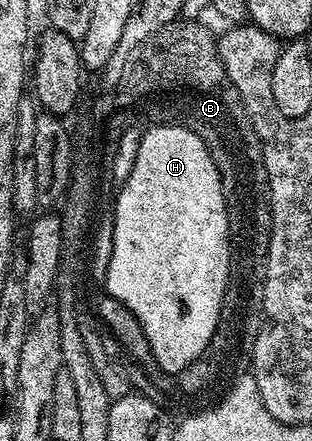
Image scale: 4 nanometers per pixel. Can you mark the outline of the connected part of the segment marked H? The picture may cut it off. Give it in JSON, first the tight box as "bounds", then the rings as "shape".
{"bounds":[102,122,228,372],"shape":[[[172,122],[156,124],[145,131],[140,144],[135,148],[134,166],[129,177],[119,185],[120,193],[116,196],[116,212],[112,216],[114,226],[114,250],[110,254],[108,273],[102,281],[103,287],[108,287],[107,295],[124,304],[134,314],[134,318],[142,326],[146,334],[146,342],[150,342],[150,350],[156,359],[156,367],[160,372],[164,370],[179,370],[183,364],[203,348],[206,334],[211,333],[217,309],[220,305],[220,292],[224,291],[224,268],[228,268],[228,252],[224,252],[224,204],[220,204],[220,183],[216,181],[216,172],[212,172],[210,150],[206,150],[200,140],[190,138],[188,132],[179,132],[179,128]]]}

